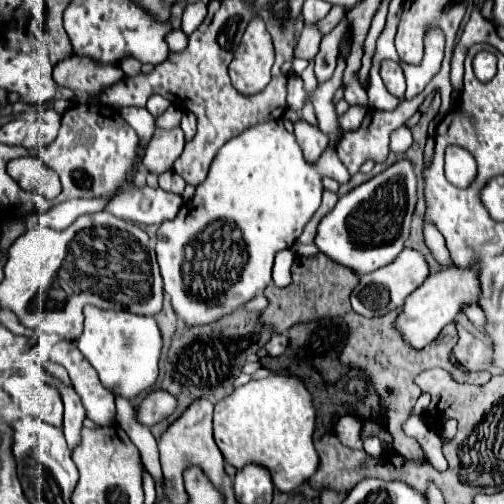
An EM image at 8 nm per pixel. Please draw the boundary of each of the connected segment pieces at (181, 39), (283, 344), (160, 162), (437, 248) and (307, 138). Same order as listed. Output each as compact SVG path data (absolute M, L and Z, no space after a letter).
M172 30L172 34L166 36L166 42L168 42L170 50L178 50L180 52L184 48L184 44L188 42L188 38L186 38L186 34L182 30Z
M280 334L280 336L272 336L266 344L264 344L268 356L280 356L286 348L288 348L288 336Z
M176 126L172 130L156 128L156 132L146 148L144 160L142 160L144 168L154 174L172 170L172 164L182 154L184 144L186 144L186 140L184 140L184 132L180 126Z
M428 224L428 226L424 228L424 242L426 242L426 246L430 248L434 260L440 264L440 268L450 268L450 266L452 266L448 248L446 248L446 244L444 244L444 238L440 236L440 232L438 232L436 228L432 228L432 224Z
M304 118L294 122L294 136L308 160L318 160L318 156L328 146L328 136L324 132L320 132L318 126L306 122Z

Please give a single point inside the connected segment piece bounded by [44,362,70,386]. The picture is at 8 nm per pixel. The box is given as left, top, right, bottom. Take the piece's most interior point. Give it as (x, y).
(60, 372)

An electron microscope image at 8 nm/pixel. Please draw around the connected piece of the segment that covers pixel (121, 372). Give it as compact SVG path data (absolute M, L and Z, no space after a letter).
M86 306L84 316L86 322L78 338L78 348L96 368L102 384L124 398L134 398L150 388L158 378L158 358L162 350L162 336L156 320L126 310L100 310L96 306Z

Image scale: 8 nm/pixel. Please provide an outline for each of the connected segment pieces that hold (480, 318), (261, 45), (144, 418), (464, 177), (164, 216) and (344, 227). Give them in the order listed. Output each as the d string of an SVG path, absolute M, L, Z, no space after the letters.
M470 304L464 308L464 314L470 318L470 322L476 326L476 328L484 328L484 312L480 306L476 304Z
M256 16L248 24L240 46L234 52L234 60L230 62L232 86L246 96L262 92L270 82L272 64L274 64L272 38L264 22Z
M152 390L148 392L140 404L134 408L136 410L136 420L144 426L154 426L160 422L166 414L170 414L176 408L174 396L170 396L164 390Z
M456 146L446 148L446 152L448 152L448 180L458 188L466 188L476 176L476 162L472 160L472 154Z
M130 186L126 192L114 196L106 210L134 224L162 224L176 216L182 202L182 196L162 188Z
M406 160L396 162L382 174L352 192L344 194L338 204L320 220L314 244L332 262L364 276L382 264L390 264L402 250L410 234L410 220L416 206L416 174Z

